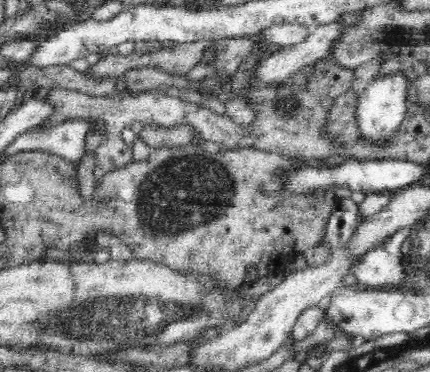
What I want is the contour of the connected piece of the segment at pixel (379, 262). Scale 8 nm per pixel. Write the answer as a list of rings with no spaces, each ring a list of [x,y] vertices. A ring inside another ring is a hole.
[[[403,227],[391,238],[380,241],[379,245],[365,252],[361,263],[349,265],[349,271],[358,283],[368,287],[381,287],[383,283],[403,283],[402,246],[413,227]]]

